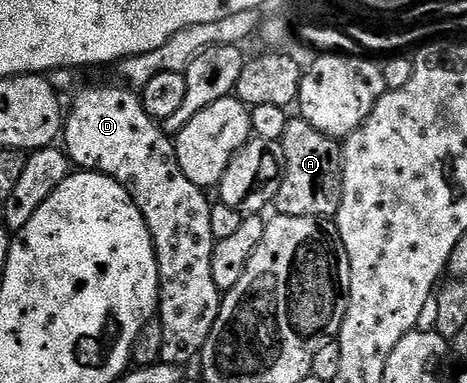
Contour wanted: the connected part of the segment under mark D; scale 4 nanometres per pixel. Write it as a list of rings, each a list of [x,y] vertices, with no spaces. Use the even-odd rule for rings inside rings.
[[[123,87],[84,88],[73,98],[72,109],[69,112],[67,109],[66,123],[62,128],[62,147],[69,161],[77,169],[112,177],[130,193],[132,201],[144,215],[156,248],[216,248],[214,230],[210,230],[212,204],[204,197],[207,196],[205,189],[194,186],[194,182],[182,174],[173,137],[152,120],[150,114],[146,114],[143,99],[131,87]]]

